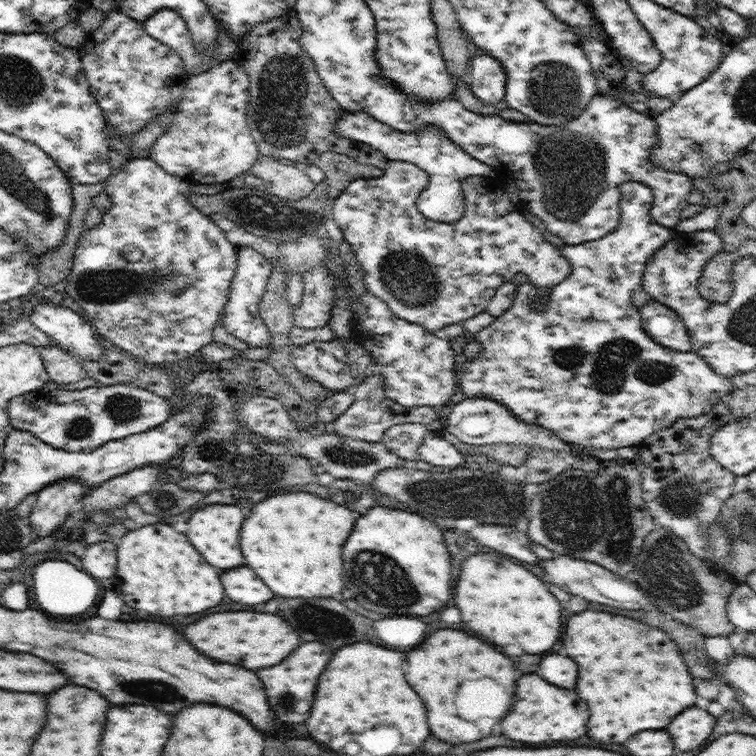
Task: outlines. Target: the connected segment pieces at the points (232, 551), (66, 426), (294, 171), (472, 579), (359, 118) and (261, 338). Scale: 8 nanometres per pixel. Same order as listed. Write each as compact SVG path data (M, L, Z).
M208 504L204 510L198 510L190 520L188 520L188 532L186 536L194 544L194 548L206 558L208 564L216 568L236 568L244 566L244 558L240 554L240 528L244 522L244 514L240 506L228 506L228 504Z
M96 384L82 390L40 387L9 400L7 413L15 429L35 434L51 447L88 452L108 441L160 426L170 416L170 401L133 384Z
M260 155L248 174L262 178L262 188L286 200L300 200L316 186L301 165L283 164L270 156Z
M498 552L472 554L468 560L464 560L454 602L462 612L464 624L484 636L488 642L500 646L518 644L528 654L550 650L562 628L560 602L554 598L554 594L550 594L544 582L524 566L514 564Z
M344 111L344 115L334 125L334 134L369 144L383 152L389 161L410 162L422 168L422 171L428 172L426 176L430 176L430 182L426 182L428 188L426 187L422 196L417 198L417 209L430 220L454 223L463 215L465 209L465 198L461 187L463 178L476 175L496 176L496 172L492 171L490 166L474 160L469 152L459 144L453 143L442 130L434 126L428 126L418 134L413 132L408 134L394 130L366 113Z
M240 246L237 250L237 269L231 282L229 299L221 316L222 323L229 334L257 348L266 347L270 342L270 331L262 320L259 304L262 300L273 264L261 252L256 252L252 247Z

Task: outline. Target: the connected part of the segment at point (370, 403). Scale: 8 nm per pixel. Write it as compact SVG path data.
M369 373L365 379L354 388L354 400L351 405L329 425L329 431L341 437L352 437L370 442L380 442L391 426L402 423L420 423L430 425L444 417L443 410L436 407L414 407L407 409L405 406L394 402L385 393L385 380L382 373Z

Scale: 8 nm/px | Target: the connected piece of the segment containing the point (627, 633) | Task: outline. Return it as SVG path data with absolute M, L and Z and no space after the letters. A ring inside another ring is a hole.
M598 610L574 614L564 632L566 654L578 664L576 692L590 708L588 736L624 744L642 730L660 730L696 702L696 690L678 646L666 632Z

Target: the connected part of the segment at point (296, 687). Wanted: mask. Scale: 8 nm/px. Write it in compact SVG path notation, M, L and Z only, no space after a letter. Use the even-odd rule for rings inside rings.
M304 642L298 650L294 650L292 656L282 660L282 664L258 670L258 678L262 680L262 684L266 688L270 710L276 714L278 720L290 722L290 724L300 724L308 718L312 702L314 702L314 692L316 692L318 678L324 672L326 664L330 662L332 654L334 652L330 652L330 648L326 648L326 644Z

